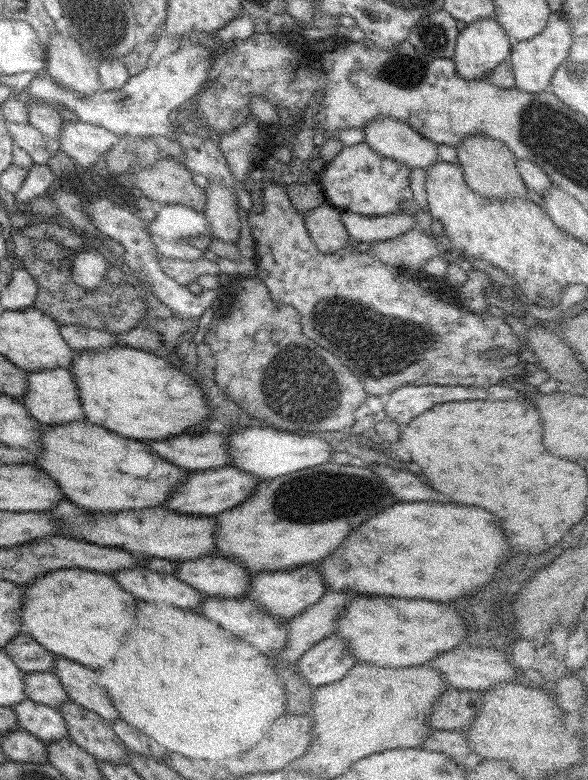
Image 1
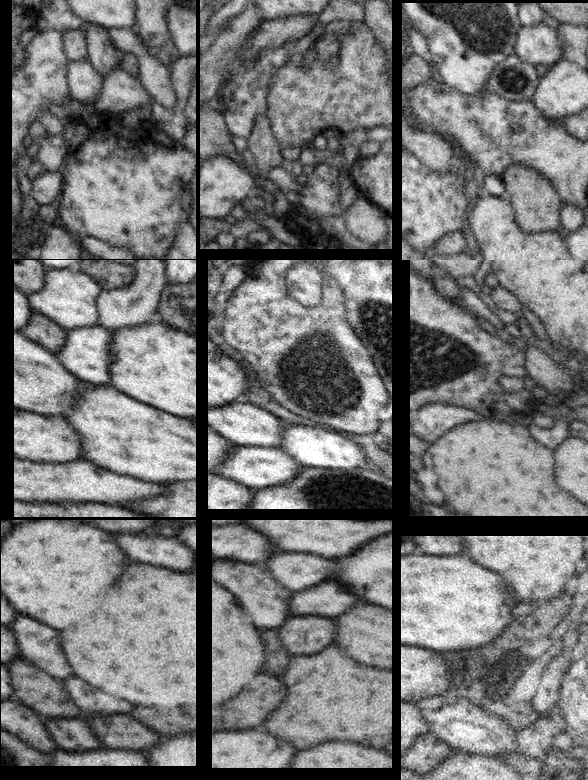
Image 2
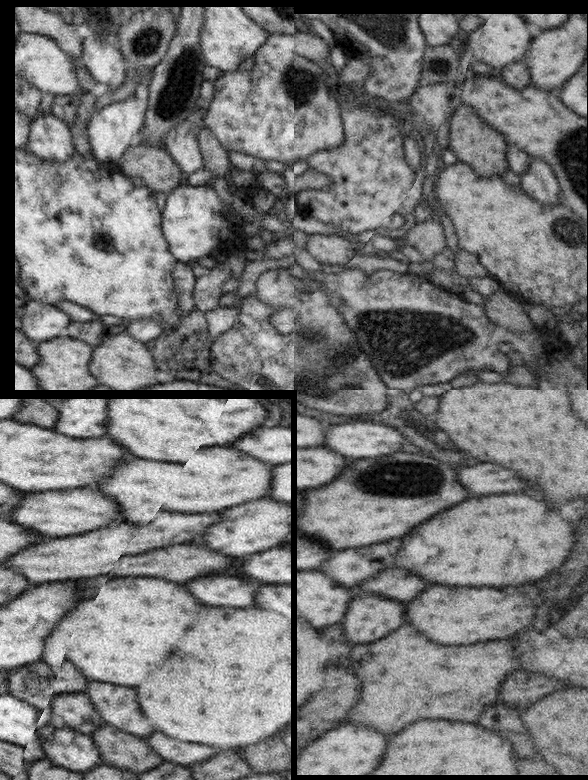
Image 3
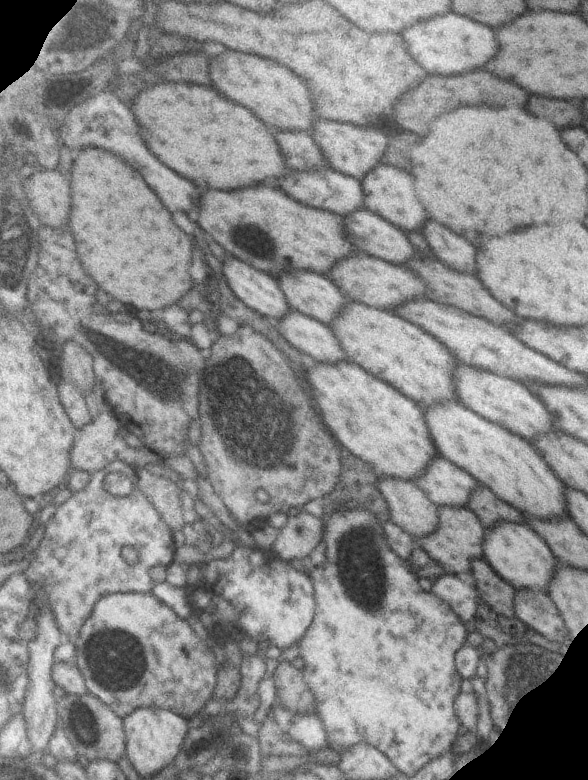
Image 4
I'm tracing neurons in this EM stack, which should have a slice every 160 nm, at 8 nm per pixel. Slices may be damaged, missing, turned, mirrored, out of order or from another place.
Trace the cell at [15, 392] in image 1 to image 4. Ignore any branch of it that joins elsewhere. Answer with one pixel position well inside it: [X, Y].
[492, 508]

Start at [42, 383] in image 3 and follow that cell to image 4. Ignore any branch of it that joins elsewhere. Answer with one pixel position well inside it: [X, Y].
[457, 538]

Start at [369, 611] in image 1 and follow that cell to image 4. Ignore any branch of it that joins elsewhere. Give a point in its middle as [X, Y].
[277, 95]

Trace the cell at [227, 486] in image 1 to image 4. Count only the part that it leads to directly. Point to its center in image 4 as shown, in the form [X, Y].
[312, 293]

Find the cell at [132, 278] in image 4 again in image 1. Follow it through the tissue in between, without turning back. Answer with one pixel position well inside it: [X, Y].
[482, 453]

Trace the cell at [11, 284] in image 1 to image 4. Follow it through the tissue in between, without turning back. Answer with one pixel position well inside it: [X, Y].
[462, 595]

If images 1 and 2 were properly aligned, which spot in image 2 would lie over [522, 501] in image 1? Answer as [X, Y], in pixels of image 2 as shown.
[513, 563]

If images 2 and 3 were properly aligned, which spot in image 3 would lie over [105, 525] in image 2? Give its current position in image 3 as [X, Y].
[141, 574]

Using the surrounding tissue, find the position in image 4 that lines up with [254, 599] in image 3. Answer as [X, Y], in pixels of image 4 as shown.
[445, 239]

